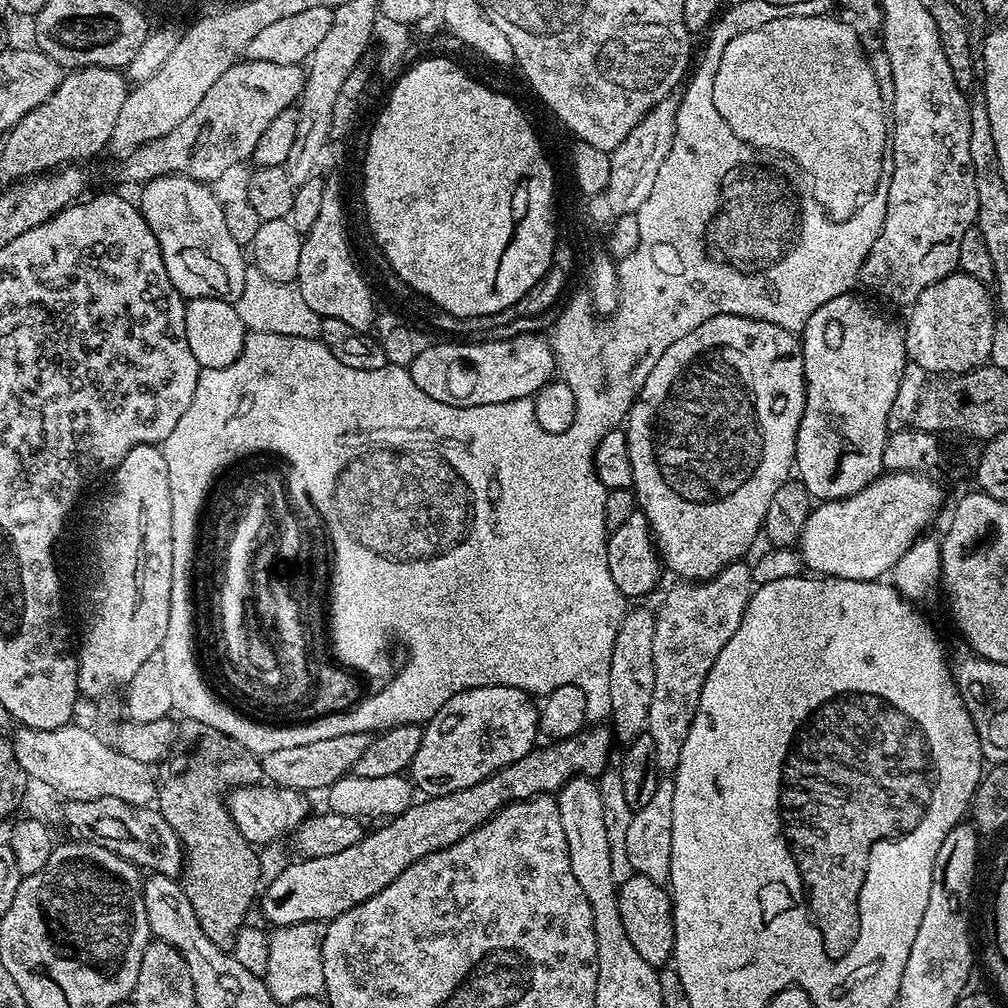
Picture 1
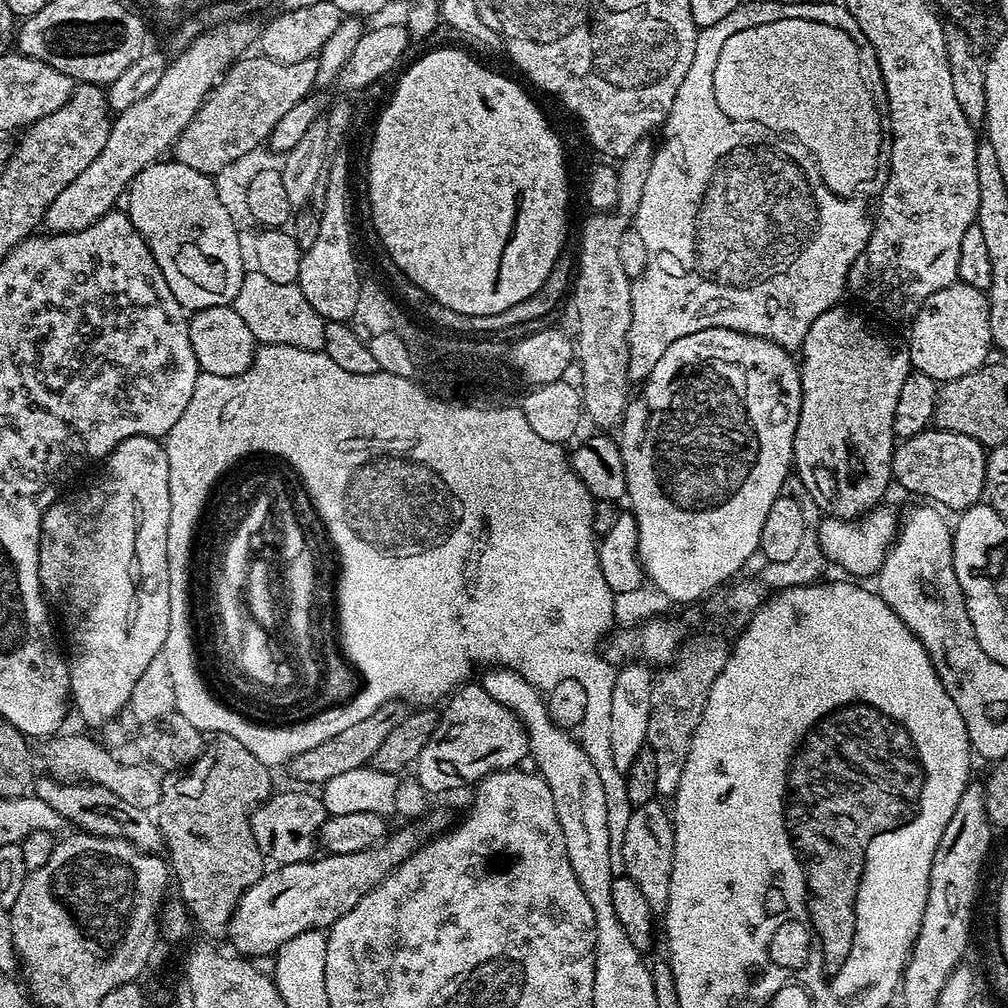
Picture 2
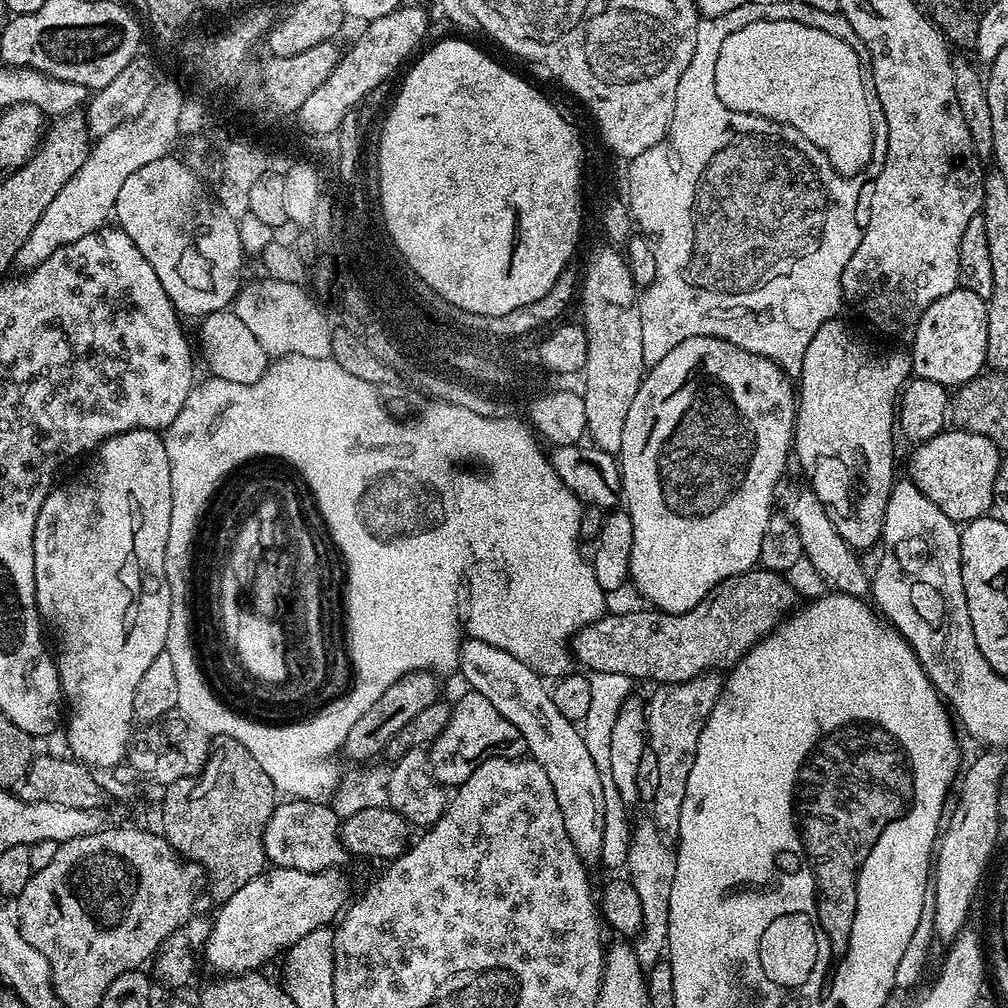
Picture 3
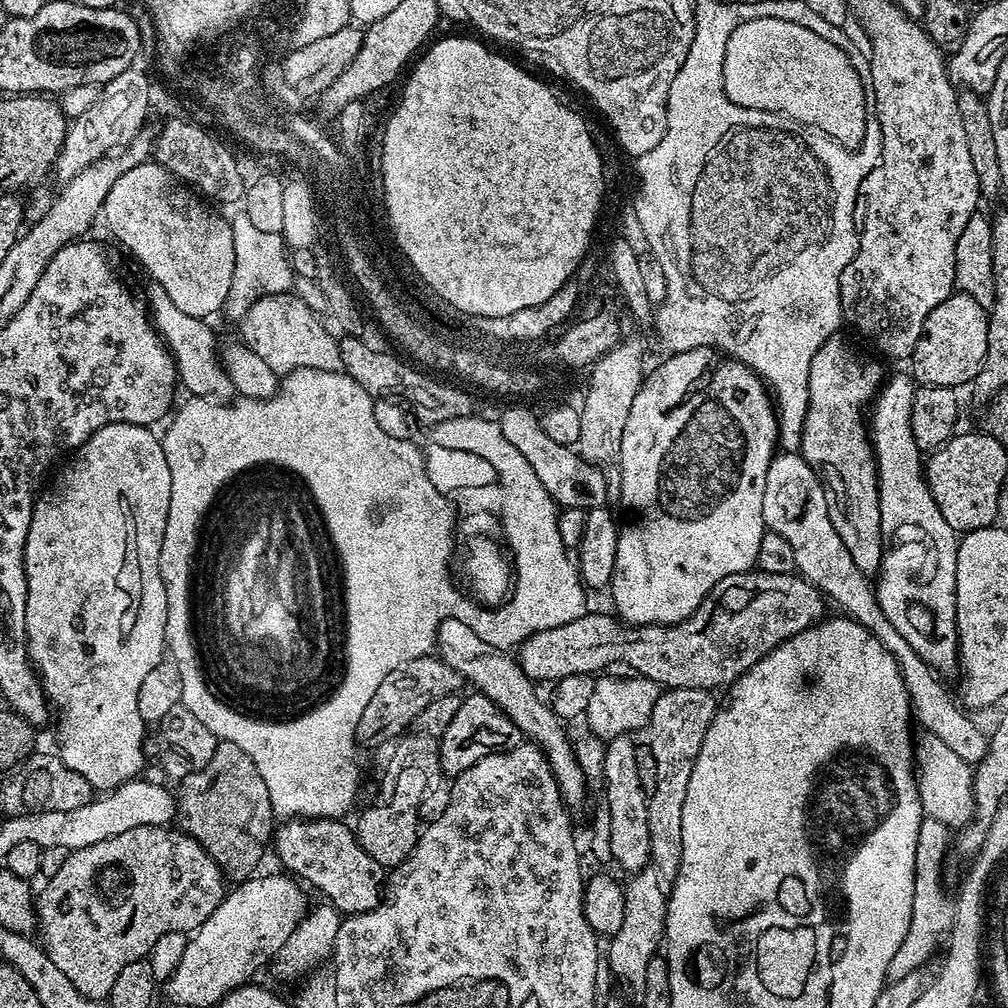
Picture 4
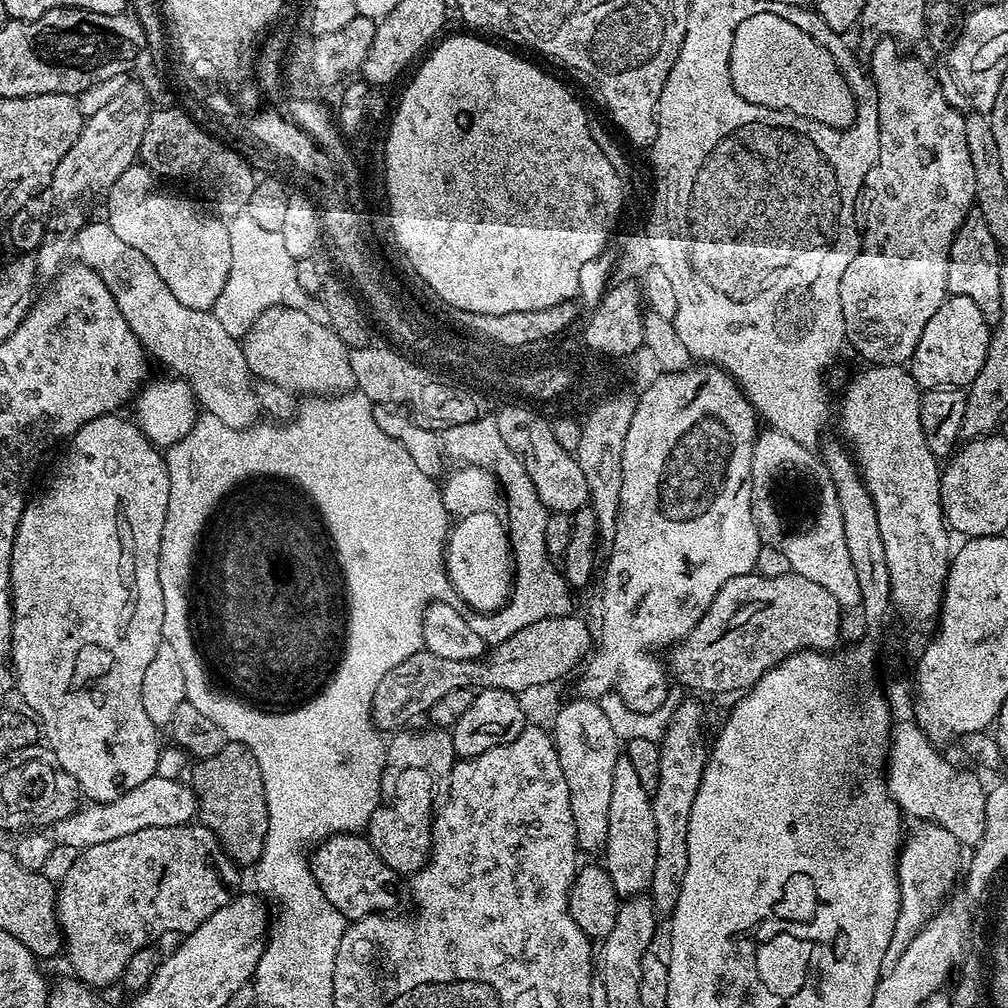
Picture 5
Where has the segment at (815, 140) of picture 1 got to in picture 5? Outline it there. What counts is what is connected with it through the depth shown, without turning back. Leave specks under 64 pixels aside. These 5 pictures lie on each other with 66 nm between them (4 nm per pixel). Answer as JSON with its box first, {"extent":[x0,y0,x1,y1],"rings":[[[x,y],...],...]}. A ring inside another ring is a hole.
{"extent":[728,12,856,128],"rings":[[[763,12],[741,22],[734,30],[728,69],[734,90],[763,108],[784,108],[831,128],[844,128],[856,119],[856,98],[832,55],[797,24],[778,18],[778,14]]]}

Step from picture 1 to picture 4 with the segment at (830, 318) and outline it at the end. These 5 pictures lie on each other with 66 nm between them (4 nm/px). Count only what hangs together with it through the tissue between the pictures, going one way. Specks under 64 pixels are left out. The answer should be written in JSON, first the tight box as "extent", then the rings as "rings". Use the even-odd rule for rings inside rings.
{"extent":[798,338,886,578],"rings":[[[840,338],[827,340],[819,348],[810,362],[810,402],[798,449],[831,493],[834,529],[855,566],[869,578],[879,573],[886,547],[882,538],[880,477],[866,423],[866,409],[875,401],[886,379],[881,361],[876,360],[860,358]]]}

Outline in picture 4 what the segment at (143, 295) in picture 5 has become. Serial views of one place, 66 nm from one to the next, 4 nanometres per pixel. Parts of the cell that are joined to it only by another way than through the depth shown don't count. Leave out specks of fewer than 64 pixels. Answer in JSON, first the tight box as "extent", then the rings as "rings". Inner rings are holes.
{"extent":[150,286,233,401],"rings":[[[158,286],[153,287],[150,312],[152,323],[156,325],[156,330],[164,341],[164,347],[174,358],[176,375],[183,391],[185,388],[188,394],[196,398],[227,401],[233,395],[233,385],[222,363],[218,346],[216,350],[216,336],[208,325],[211,323],[207,319],[178,310],[178,306],[174,306],[174,302],[170,302],[170,298],[166,298],[166,294]]]}

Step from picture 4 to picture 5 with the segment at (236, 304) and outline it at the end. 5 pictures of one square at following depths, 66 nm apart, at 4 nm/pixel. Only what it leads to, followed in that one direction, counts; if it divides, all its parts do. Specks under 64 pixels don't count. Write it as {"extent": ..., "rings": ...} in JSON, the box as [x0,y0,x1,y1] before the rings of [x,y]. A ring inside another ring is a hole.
{"extent":[212,213,311,338],"rings":[[[248,213],[227,221],[230,230],[230,275],[212,311],[231,336],[242,338],[258,317],[270,308],[307,309],[311,295],[298,283],[297,264],[287,252],[286,242],[278,231],[265,230]]]}

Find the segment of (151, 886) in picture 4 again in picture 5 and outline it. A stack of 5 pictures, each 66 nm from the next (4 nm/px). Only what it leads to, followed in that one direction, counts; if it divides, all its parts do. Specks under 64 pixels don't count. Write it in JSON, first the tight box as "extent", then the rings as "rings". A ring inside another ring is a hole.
{"extent":[56,822,240,990],"rings":[[[199,822],[134,830],[134,834],[114,838],[114,842],[98,842],[98,846],[83,849],[78,862],[74,862],[56,889],[56,920],[60,924],[63,951],[68,951],[68,960],[76,971],[75,979],[96,990],[115,980],[117,983],[123,977],[126,962],[138,950],[155,945],[159,936],[171,932],[193,932],[214,910],[229,904],[240,884],[239,871],[220,839]]]}

